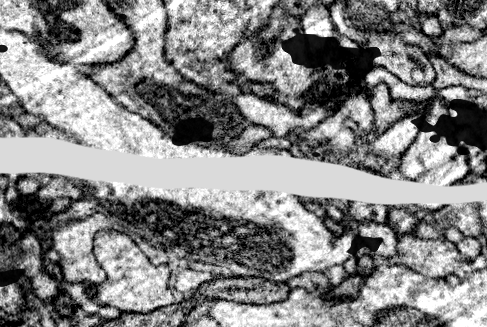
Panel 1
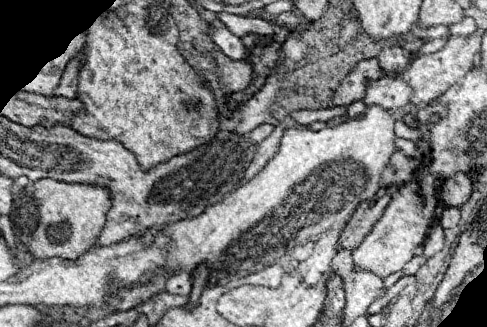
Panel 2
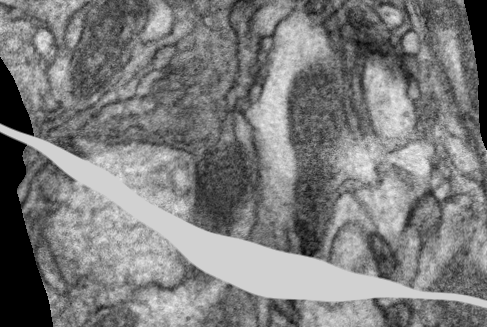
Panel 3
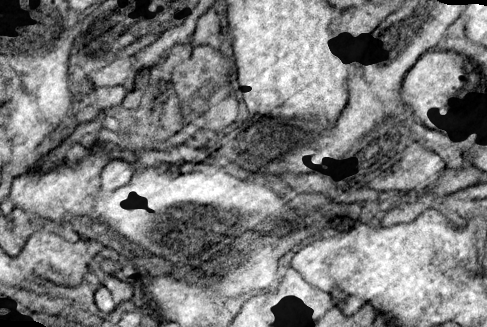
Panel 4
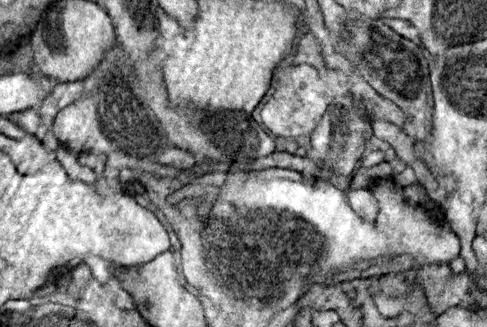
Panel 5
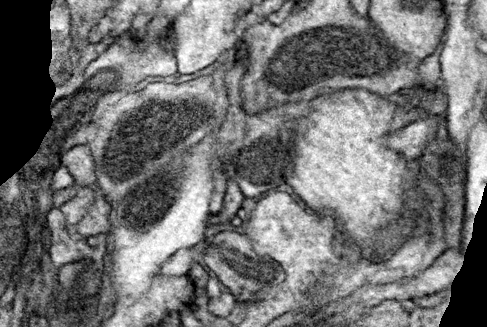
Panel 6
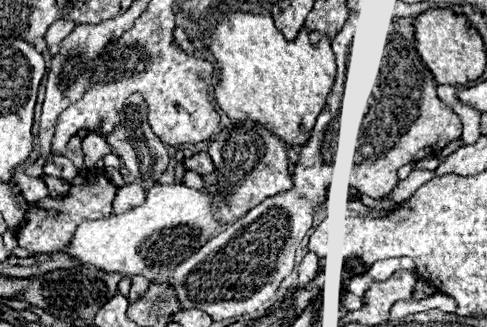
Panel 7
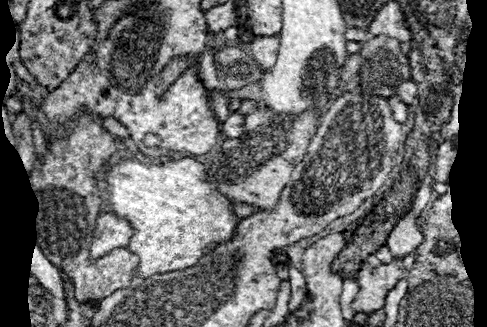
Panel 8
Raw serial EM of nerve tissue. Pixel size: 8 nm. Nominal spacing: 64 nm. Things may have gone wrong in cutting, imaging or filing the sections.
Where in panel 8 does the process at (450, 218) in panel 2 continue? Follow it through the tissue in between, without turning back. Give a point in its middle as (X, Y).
(408, 90)

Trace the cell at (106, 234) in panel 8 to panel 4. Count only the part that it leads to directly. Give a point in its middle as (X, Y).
(358, 21)

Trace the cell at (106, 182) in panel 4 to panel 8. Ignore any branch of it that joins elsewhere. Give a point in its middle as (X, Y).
(265, 48)

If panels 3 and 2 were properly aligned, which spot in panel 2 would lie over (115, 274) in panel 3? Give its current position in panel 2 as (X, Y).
(115, 124)

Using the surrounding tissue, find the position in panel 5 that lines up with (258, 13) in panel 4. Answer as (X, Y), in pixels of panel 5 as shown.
(267, 23)

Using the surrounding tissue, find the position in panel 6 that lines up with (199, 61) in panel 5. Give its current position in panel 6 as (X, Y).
(356, 144)

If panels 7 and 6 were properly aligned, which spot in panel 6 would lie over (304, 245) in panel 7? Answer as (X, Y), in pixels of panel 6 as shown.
(181, 77)

